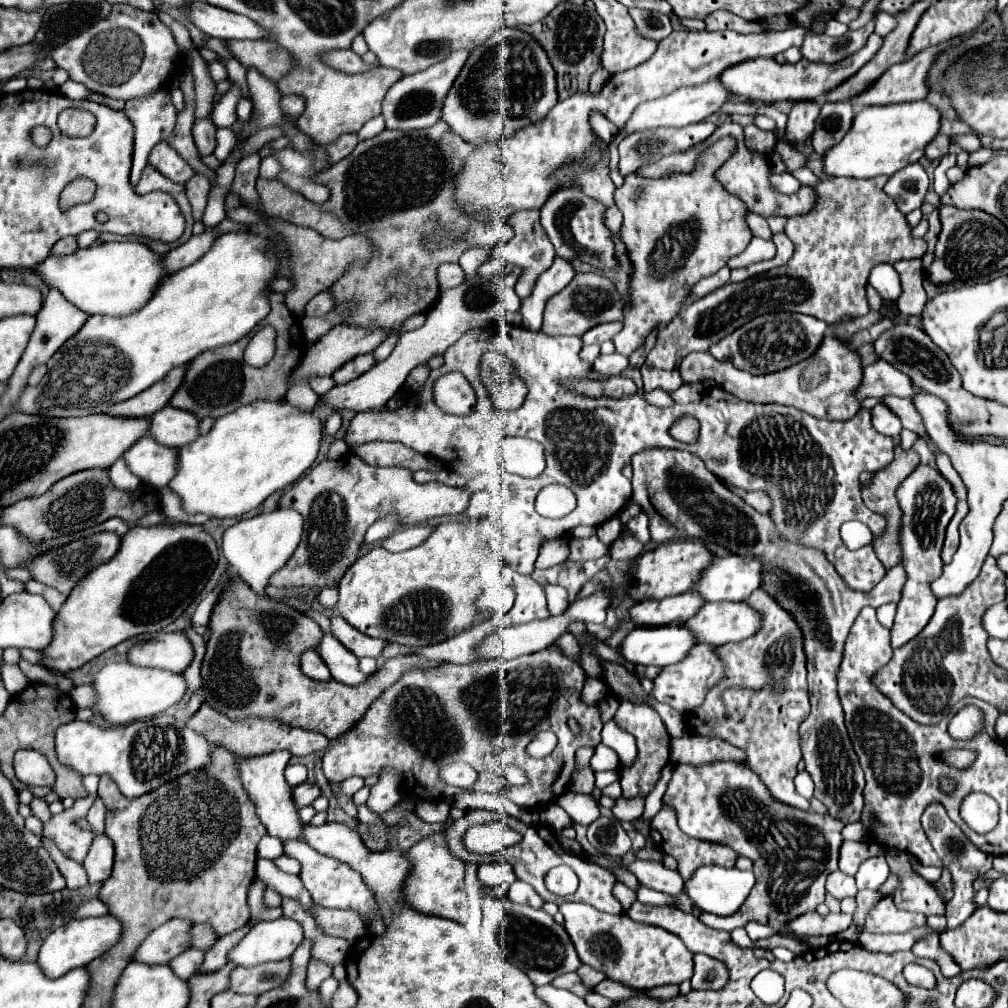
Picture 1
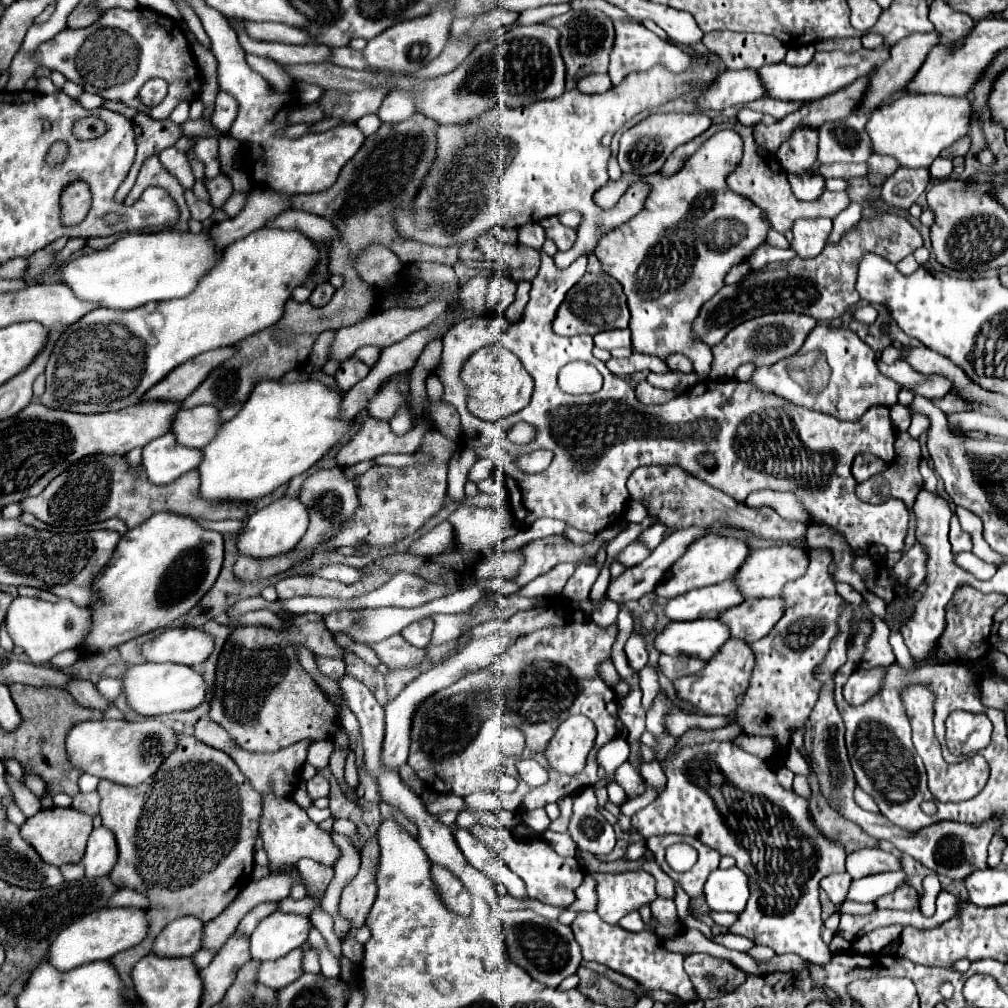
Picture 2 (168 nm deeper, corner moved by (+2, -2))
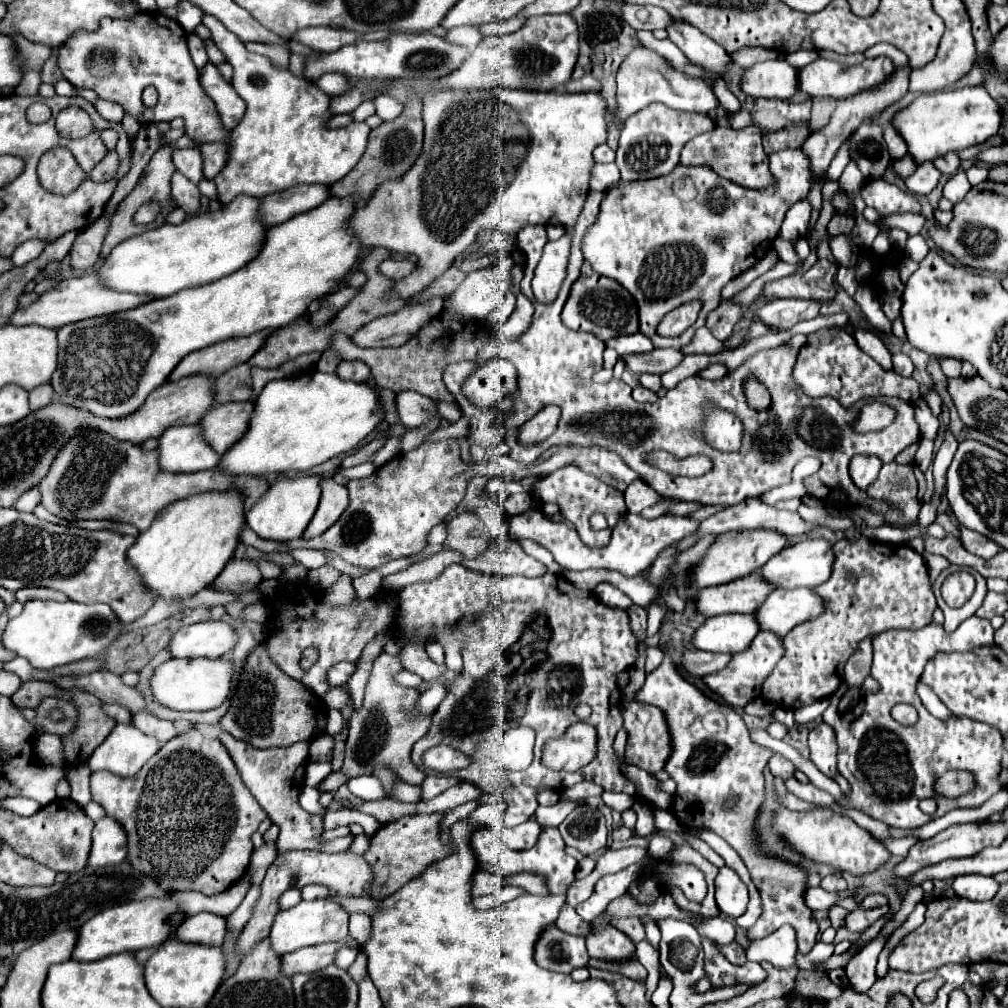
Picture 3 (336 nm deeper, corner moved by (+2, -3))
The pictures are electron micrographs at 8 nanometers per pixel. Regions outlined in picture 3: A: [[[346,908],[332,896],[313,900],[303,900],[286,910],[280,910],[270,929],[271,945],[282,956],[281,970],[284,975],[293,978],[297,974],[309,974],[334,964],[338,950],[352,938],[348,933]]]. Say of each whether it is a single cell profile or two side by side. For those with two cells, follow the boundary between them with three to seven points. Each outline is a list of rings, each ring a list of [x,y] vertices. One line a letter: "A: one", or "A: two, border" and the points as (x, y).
A: two, border (346, 943), (344, 941), (333, 941), (311, 944), (286, 952), (282, 956)

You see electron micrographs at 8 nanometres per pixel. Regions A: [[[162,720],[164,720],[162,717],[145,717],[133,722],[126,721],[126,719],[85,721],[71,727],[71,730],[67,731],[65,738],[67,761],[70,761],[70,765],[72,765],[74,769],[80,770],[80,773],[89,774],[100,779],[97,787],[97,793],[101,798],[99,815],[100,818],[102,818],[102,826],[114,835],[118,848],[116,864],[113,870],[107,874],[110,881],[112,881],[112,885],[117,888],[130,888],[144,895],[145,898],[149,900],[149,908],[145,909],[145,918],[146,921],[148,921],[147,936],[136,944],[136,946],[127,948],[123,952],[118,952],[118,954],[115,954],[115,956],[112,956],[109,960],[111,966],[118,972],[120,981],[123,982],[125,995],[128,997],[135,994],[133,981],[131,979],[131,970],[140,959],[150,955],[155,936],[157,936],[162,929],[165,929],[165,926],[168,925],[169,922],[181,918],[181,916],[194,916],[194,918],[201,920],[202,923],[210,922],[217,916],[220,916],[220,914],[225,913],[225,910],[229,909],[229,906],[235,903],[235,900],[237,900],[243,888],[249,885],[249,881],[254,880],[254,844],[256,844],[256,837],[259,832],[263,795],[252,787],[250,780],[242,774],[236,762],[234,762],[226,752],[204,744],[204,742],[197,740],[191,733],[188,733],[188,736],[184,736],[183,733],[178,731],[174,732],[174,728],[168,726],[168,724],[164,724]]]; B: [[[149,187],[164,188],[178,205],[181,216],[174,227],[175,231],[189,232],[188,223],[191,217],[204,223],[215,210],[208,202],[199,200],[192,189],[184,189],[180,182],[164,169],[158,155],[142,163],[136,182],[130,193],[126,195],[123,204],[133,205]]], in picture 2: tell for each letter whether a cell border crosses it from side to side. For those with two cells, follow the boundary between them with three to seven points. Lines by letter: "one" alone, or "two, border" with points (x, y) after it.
A: two, border (180, 733), (173, 752), (146, 781), (127, 786), (109, 779), (100, 779)
B: two, border (185, 189), (183, 196), (191, 216)

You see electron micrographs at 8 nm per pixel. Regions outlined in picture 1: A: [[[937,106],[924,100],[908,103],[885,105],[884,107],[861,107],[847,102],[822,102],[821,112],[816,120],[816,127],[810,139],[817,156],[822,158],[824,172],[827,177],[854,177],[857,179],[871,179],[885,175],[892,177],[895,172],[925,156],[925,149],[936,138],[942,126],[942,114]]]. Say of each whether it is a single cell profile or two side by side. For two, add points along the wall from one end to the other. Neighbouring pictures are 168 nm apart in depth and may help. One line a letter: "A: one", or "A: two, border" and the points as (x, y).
A: two, border (856, 109), (851, 125), (846, 133), (822, 157)

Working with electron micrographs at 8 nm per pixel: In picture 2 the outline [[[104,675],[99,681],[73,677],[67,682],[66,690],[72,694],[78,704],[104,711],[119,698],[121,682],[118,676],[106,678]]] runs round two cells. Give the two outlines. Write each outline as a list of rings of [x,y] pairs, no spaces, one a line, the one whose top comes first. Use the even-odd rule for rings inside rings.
[[[104,675],[99,681],[95,682],[95,690],[98,691],[99,697],[112,704],[120,696],[121,682],[116,675],[115,678],[106,677],[107,675]]]
[[[73,677],[67,682],[66,690],[72,694],[74,701],[84,707],[104,711],[112,705],[111,702],[99,697],[94,680]]]

